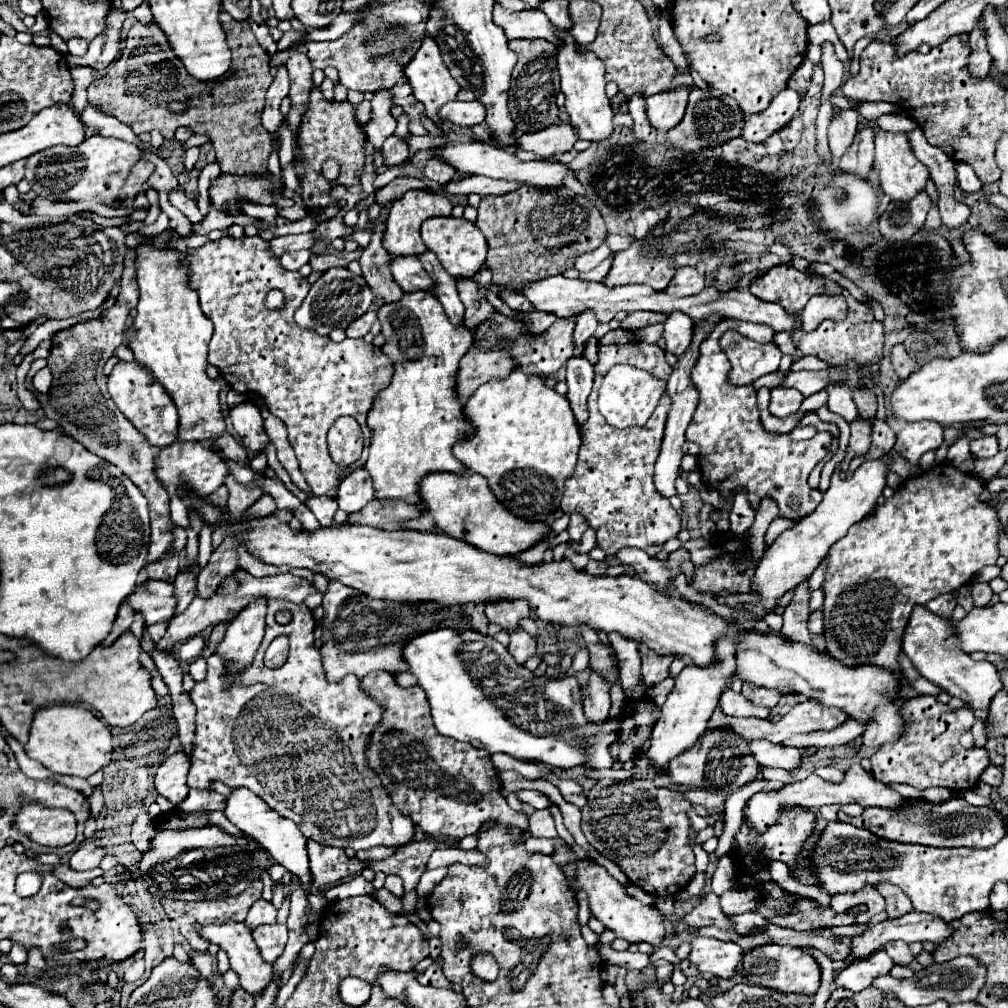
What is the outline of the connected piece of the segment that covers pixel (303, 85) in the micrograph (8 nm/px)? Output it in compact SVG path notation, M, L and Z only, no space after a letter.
M294 43L292 47L288 47L288 61L286 67L290 71L290 99L292 99L292 109L286 115L286 121L292 129L292 133L296 133L298 129L298 121L302 117L302 113L306 111L306 99L310 89L314 87L312 83L312 65L310 59L300 51L302 43Z

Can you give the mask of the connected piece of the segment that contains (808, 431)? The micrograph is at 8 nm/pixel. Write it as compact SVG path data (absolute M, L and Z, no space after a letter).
M808 425L804 427L795 427L789 436L793 440L806 440L812 438L817 433L814 426Z

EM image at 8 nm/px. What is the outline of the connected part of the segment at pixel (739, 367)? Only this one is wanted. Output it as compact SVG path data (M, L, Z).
M732 329L720 337L720 347L732 363L728 373L732 385L750 385L758 377L778 371L782 359L776 343L754 343Z

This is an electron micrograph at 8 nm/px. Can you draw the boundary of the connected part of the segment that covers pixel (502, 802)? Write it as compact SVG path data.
M378 671L378 673L370 673L368 677L364 677L364 679L360 681L360 689L362 689L368 697L372 697L374 701L378 701L378 705L384 709L380 723L374 727L374 731L372 731L370 737L368 737L368 745L366 745L368 767L376 773L376 777L382 779L384 789L390 793L392 805L394 805L402 815L410 817L410 819L414 821L414 825L418 825L428 837L438 839L438 841L442 841L442 839L458 841L458 839L462 839L462 837L474 835L486 821L496 821L498 825L504 825L506 829L522 829L522 831L528 829L528 817L526 817L524 813L518 813L518 811L510 809L508 803L506 803L506 799L500 795L500 777L498 777L498 771L494 769L494 765L492 765L492 761L490 761L490 753L486 753L484 749L476 749L476 747L472 747L472 745L466 745L466 743L458 743L458 741L454 741L454 739L450 739L450 737L442 737L442 735L434 729L434 723L430 721L430 709L428 709L428 705L426 705L426 697L424 697L424 693L422 693L420 687L414 685L414 687L404 689L404 687L400 687L400 685L396 685L396 683L392 681L392 675L390 675L390 673L386 673L386 671Z

